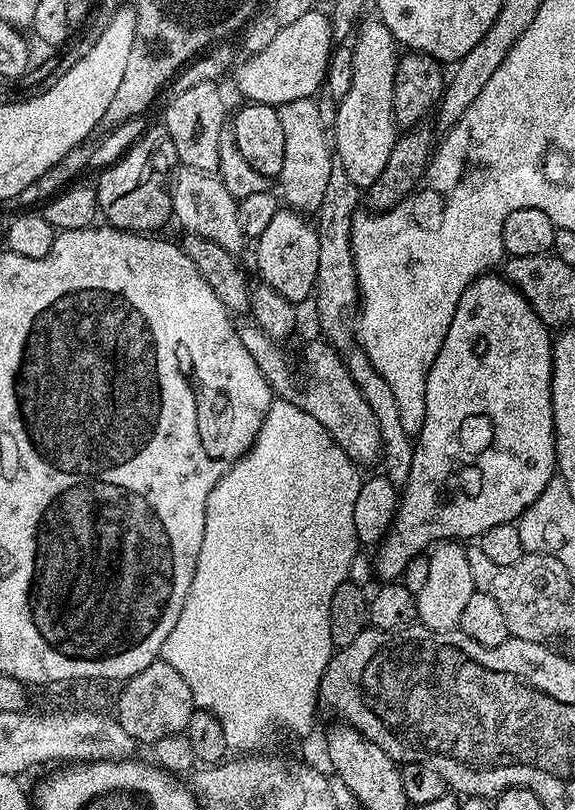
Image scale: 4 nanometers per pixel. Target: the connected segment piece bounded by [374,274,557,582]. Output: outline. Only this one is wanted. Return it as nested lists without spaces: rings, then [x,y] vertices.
[[[485,274],[477,277],[462,294],[458,302],[458,310],[454,310],[454,318],[450,322],[450,330],[446,330],[446,338],[440,341],[438,358],[428,371],[426,378],[426,422],[422,422],[420,435],[415,437],[415,452],[410,470],[409,480],[405,482],[398,496],[396,516],[384,539],[375,545],[376,576],[380,582],[396,582],[403,577],[406,566],[414,557],[431,549],[437,542],[468,542],[468,539],[479,538],[490,526],[511,524],[519,521],[520,516],[535,502],[542,490],[554,478],[556,467],[556,431],[554,430],[554,410],[552,409],[552,345],[553,333],[549,325],[538,318],[538,314],[530,306],[530,302],[503,275]]]

